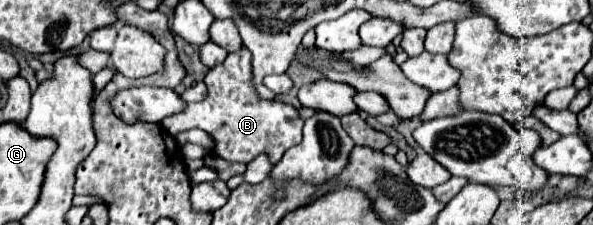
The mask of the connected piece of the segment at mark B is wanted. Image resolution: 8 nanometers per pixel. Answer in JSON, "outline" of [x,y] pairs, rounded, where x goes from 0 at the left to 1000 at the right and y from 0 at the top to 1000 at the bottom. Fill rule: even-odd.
{"outline":[[[406,209],[396,236],[386,236],[383,262],[359,298],[346,333],[346,369],[352,396],[352,431],[339,458],[322,458],[309,502],[278,520],[275,564],[295,600],[295,573],[336,564],[359,600],[366,627],[366,689],[379,716],[406,716],[420,724],[437,680],[450,680],[460,724],[474,707],[474,689],[508,627],[511,529],[501,493],[484,458],[470,449],[444,449],[433,431],[430,387],[423,378],[423,236],[417,209]]]}

